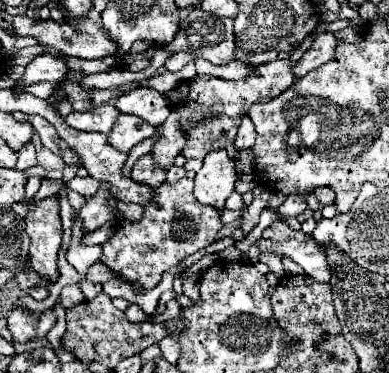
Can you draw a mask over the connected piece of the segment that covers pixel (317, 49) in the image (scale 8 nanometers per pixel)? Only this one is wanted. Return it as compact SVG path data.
M334 34L316 36L312 48L294 64L294 68L292 68L294 80L298 80L298 78L306 76L310 70L316 70L318 66L326 64L332 58L332 54L334 54L336 44L338 44L338 40L334 38Z

